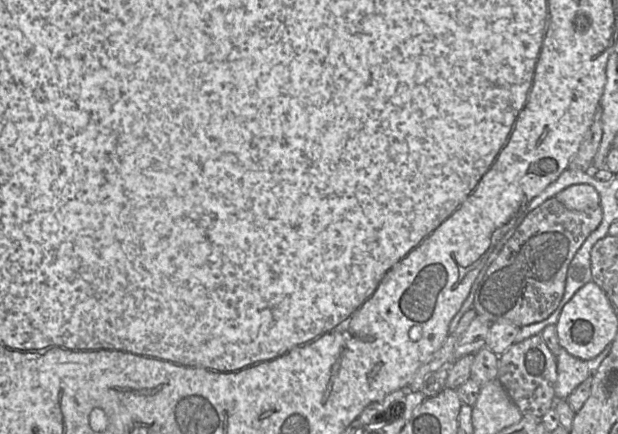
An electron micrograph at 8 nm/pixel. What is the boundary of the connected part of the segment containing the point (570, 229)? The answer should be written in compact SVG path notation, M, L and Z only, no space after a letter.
M555 197L547 199L529 212L503 245L480 282L473 300L473 308L477 315L484 317L491 324L510 322L518 327L548 318L563 297L567 270L572 259L586 238L599 226L602 216L601 206L585 211L570 210Z

